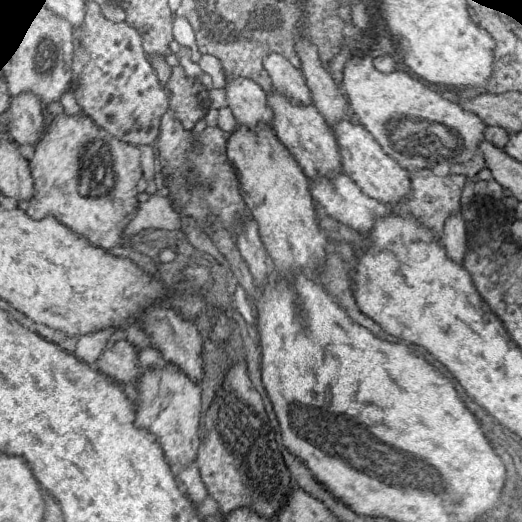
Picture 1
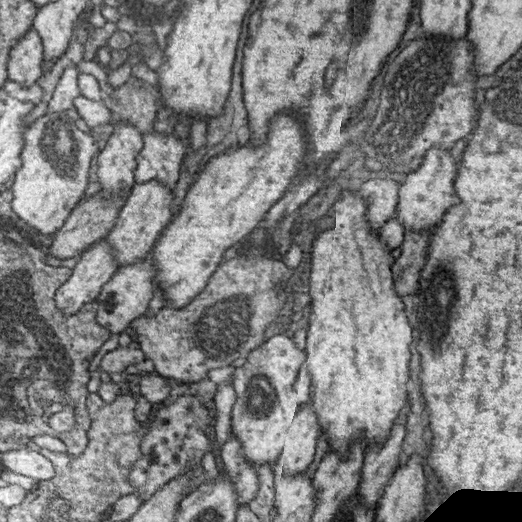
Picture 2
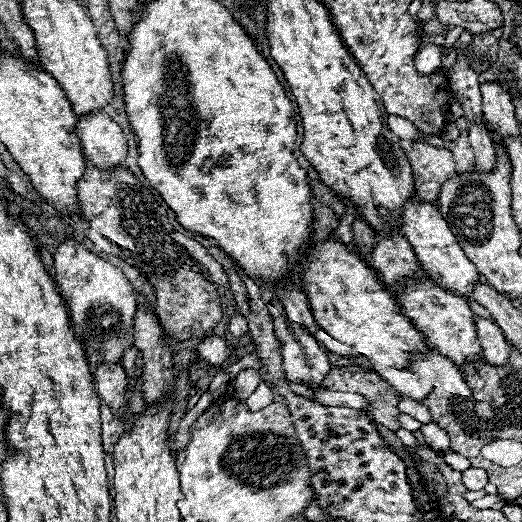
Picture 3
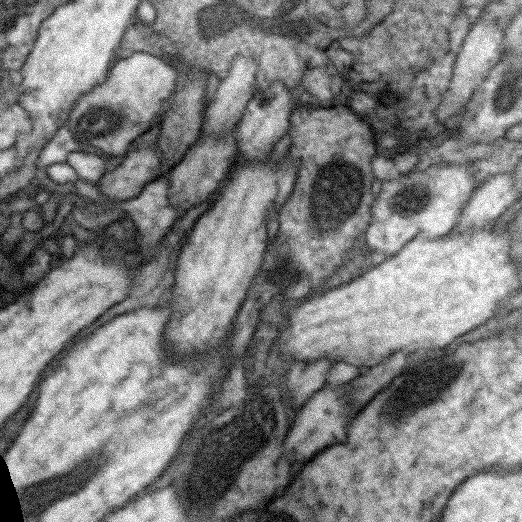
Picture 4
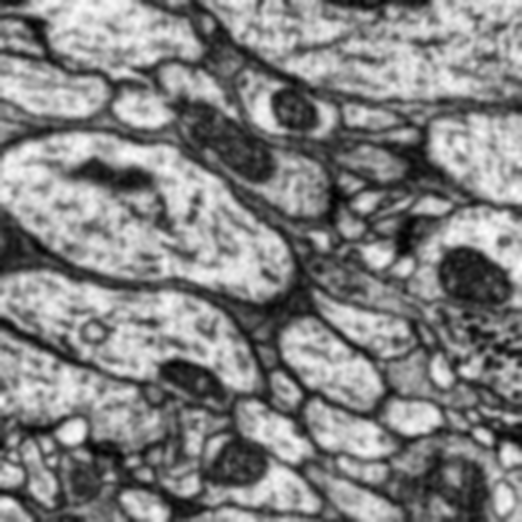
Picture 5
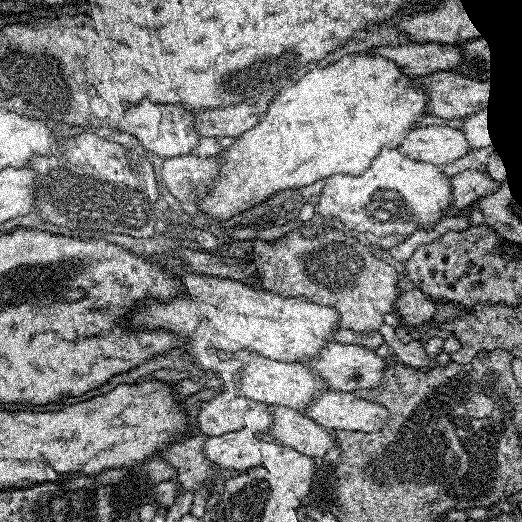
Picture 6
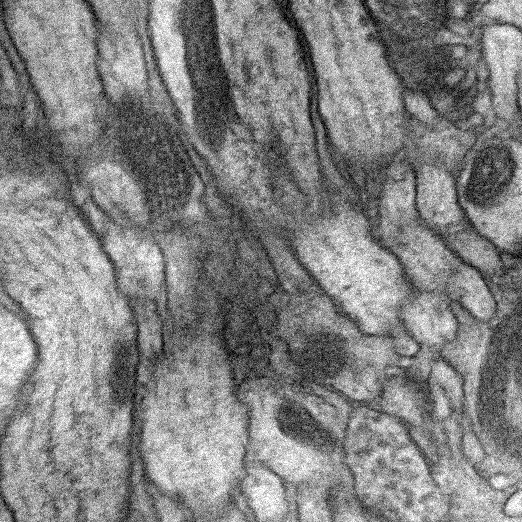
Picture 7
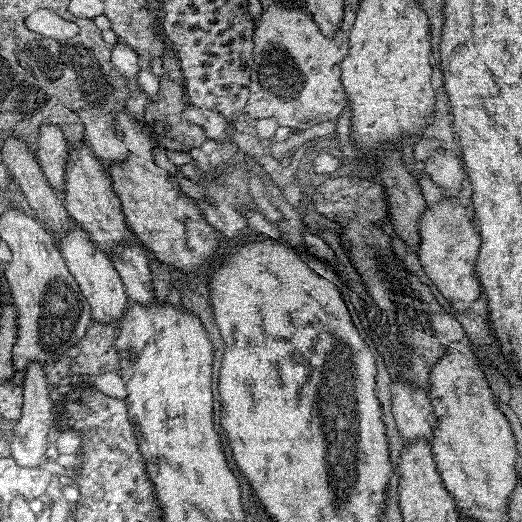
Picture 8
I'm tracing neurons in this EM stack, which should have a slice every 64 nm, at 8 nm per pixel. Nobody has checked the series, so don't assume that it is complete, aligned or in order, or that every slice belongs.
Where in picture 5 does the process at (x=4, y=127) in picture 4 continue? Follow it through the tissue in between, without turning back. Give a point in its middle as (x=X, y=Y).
(x=146, y=506)

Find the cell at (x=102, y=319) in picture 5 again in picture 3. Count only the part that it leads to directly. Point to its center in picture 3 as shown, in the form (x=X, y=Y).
(x=348, y=142)

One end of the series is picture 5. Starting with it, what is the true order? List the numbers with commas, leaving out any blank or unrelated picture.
5, 3, 8, 1, 7, 6, 2, 4

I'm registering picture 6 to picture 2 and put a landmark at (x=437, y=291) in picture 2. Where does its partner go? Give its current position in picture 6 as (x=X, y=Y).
(x=233, y=85)

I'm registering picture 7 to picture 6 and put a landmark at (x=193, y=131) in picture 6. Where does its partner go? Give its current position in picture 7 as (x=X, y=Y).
(x=144, y=285)

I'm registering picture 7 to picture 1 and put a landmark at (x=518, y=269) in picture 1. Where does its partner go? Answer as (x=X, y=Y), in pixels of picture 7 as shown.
(x=434, y=43)

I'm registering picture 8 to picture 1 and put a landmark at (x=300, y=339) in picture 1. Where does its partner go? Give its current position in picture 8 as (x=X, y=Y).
(x=273, y=304)

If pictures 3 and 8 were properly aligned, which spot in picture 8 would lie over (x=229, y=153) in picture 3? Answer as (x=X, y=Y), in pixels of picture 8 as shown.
(x=288, y=357)

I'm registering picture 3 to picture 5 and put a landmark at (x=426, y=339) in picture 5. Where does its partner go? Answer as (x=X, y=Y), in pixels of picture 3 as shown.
(x=316, y=394)

